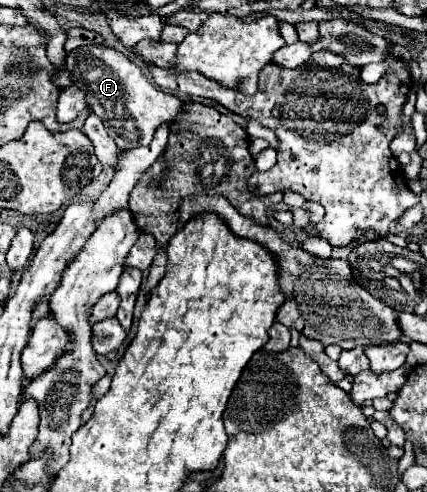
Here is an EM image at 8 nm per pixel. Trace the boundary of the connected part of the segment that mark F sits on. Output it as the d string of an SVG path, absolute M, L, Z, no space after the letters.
M93 43L69 51L65 69L71 75L71 85L79 87L85 93L85 99L91 105L93 113L103 119L109 137L113 137L119 149L133 149L151 143L155 129L161 123L171 125L181 111L179 97L149 83L149 79L131 59L109 45Z

